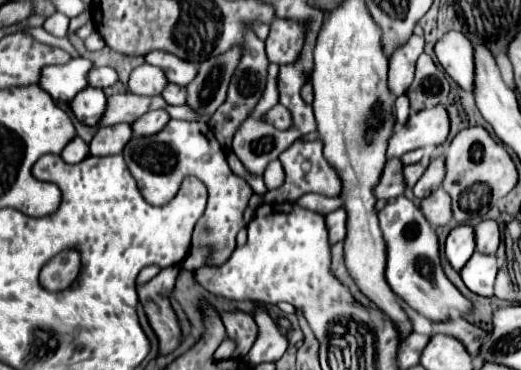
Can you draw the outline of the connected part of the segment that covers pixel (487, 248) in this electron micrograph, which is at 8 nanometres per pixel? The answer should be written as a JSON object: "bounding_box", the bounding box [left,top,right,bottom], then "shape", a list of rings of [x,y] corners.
{"bounding_box":[475,221,501,255],"shape":[[[481,221],[475,227],[475,249],[485,255],[495,255],[497,247],[501,243],[501,233],[497,227],[497,221]]]}

